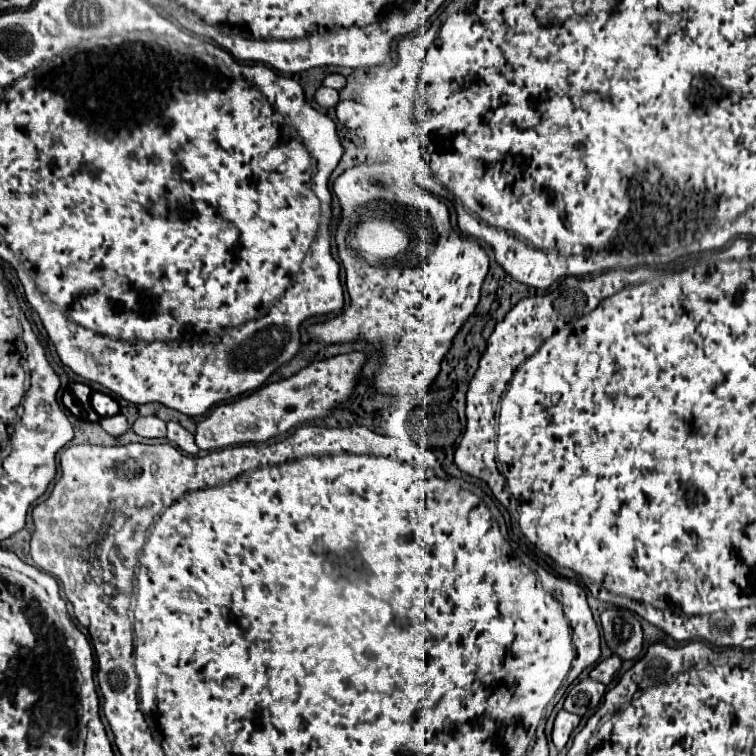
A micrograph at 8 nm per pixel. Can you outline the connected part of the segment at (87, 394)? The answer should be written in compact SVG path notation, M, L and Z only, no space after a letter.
M68 384L64 394L62 394L62 402L64 406L78 418L82 420L92 420L98 422L100 416L94 412L92 408L92 390L86 384Z

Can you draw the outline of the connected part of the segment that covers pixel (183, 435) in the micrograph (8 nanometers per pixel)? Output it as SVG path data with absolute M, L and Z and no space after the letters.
M168 422L168 440L180 446L188 454L198 454L198 446L194 442L194 434L182 428L178 422Z

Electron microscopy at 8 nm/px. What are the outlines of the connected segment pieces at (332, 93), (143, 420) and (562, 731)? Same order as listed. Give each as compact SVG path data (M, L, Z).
M320 86L318 92L316 92L316 102L318 102L322 108L334 108L334 106L340 102L340 98L338 98L338 90Z
M140 416L134 422L132 430L144 438L162 438L166 436L166 422L158 416Z
M560 710L556 720L554 720L554 730L552 730L552 742L558 750L562 750L572 734L572 730L578 726L580 722L580 716L572 714L572 712L566 712L566 710Z

